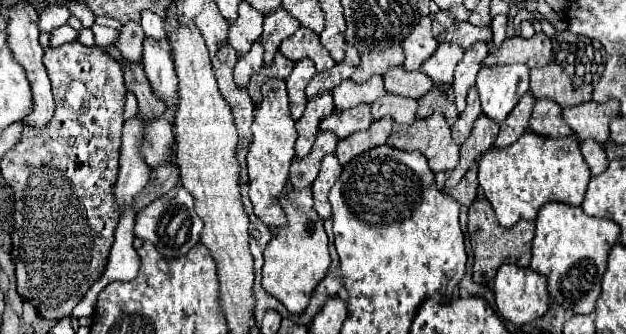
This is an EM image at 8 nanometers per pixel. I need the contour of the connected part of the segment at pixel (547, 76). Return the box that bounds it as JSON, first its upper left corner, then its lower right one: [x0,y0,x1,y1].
[531,63,593,107]

